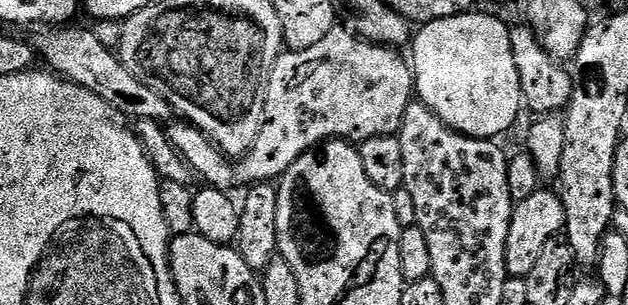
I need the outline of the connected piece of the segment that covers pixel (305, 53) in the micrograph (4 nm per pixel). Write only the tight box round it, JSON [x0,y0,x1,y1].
[168,27,415,191]

